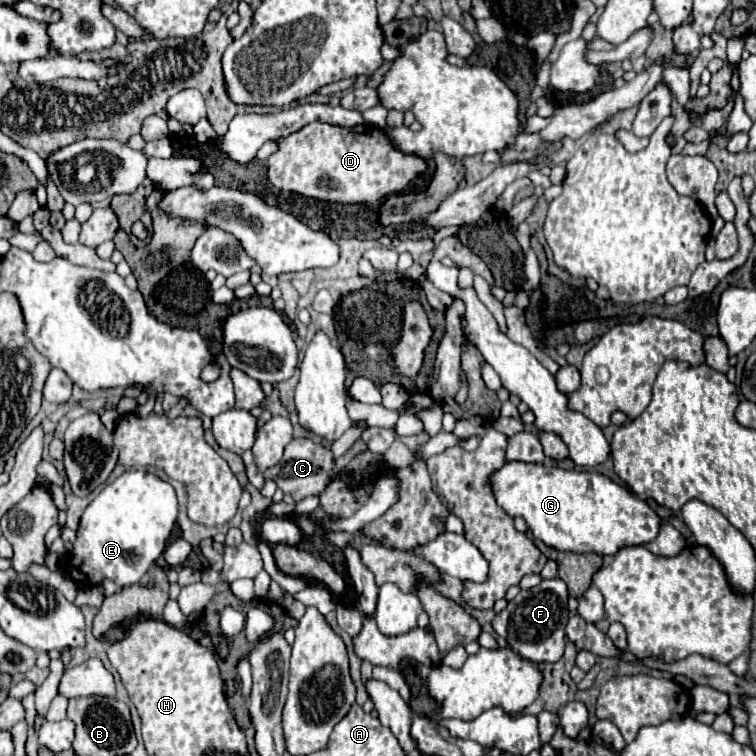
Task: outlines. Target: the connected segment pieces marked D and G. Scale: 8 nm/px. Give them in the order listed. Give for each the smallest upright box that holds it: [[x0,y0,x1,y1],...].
[[268,123,426,203],[490,461,660,555]]

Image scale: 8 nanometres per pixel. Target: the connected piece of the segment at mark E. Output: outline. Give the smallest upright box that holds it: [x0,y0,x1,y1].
[70,471,178,587]

